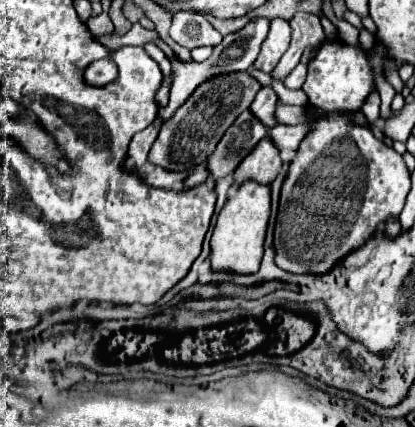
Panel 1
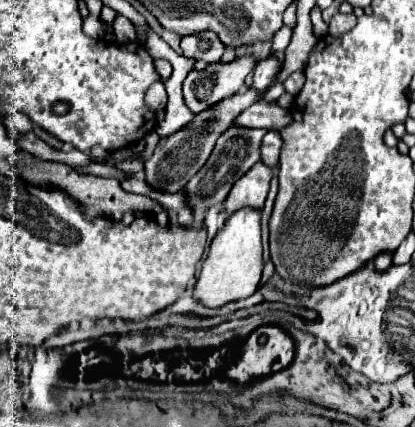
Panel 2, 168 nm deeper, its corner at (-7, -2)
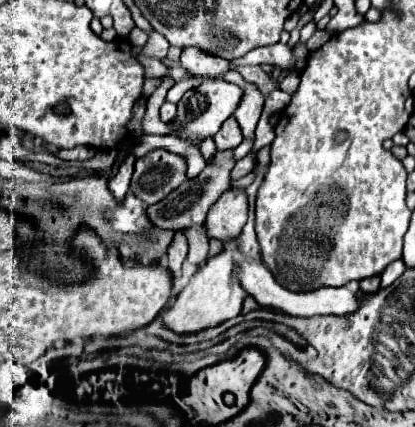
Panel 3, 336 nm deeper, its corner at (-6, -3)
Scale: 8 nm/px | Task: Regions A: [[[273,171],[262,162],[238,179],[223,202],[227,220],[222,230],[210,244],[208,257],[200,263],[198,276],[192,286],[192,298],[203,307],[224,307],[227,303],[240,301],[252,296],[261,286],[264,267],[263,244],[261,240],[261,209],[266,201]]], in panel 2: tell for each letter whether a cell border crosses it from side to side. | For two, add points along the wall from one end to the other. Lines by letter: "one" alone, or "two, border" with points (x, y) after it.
A: two, border (260, 210), (243, 207), (227, 216)

